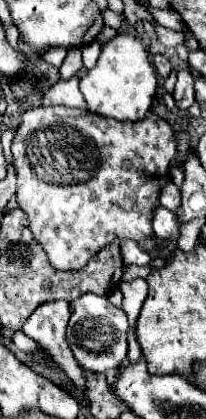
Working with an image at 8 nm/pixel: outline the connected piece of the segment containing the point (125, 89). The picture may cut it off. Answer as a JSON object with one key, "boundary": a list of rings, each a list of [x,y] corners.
{"boundary":[[[118,34],[110,42],[102,44],[96,66],[88,70],[80,80],[80,90],[90,110],[120,122],[142,120],[150,110],[156,86],[158,86],[158,78],[150,62],[150,56],[144,44],[132,34]]]}

